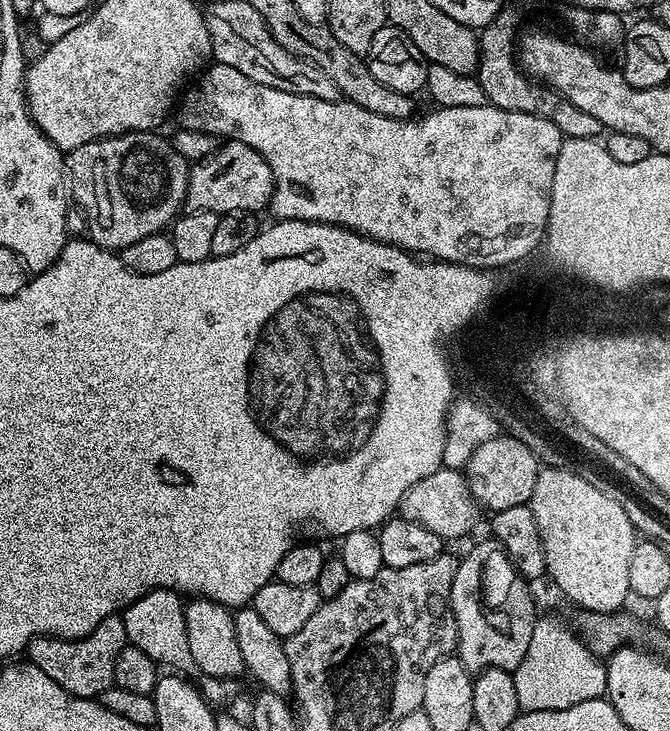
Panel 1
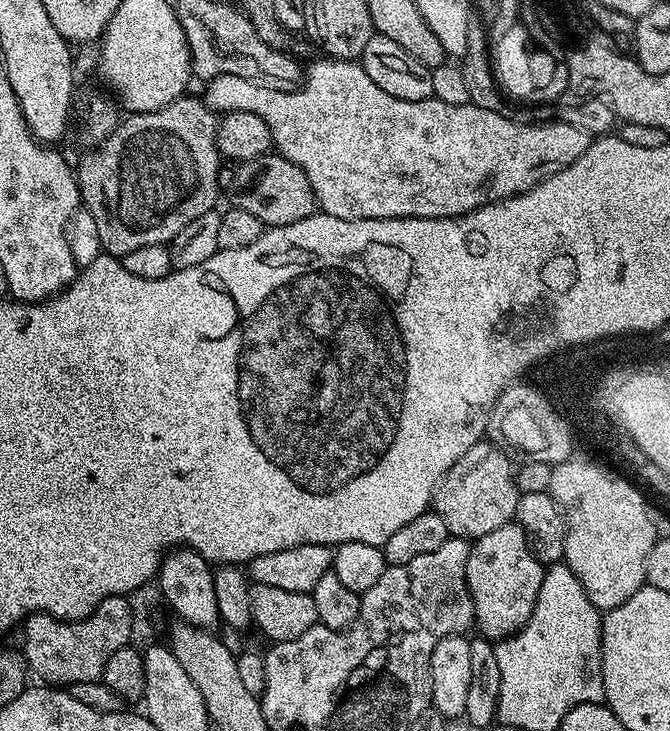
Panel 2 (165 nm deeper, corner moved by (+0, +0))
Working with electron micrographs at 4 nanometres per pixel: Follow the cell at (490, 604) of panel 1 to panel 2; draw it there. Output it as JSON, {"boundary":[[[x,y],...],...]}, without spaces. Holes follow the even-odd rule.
{"boundary":[[[518,523],[503,524],[498,526],[498,530],[490,530],[490,534],[471,541],[470,558],[466,558],[466,586],[474,602],[475,627],[480,628],[479,635],[493,642],[499,642],[505,636],[515,636],[524,628],[534,614],[534,602],[538,602],[538,590],[542,586],[545,571],[545,565],[540,564],[532,553],[526,534]]]}

